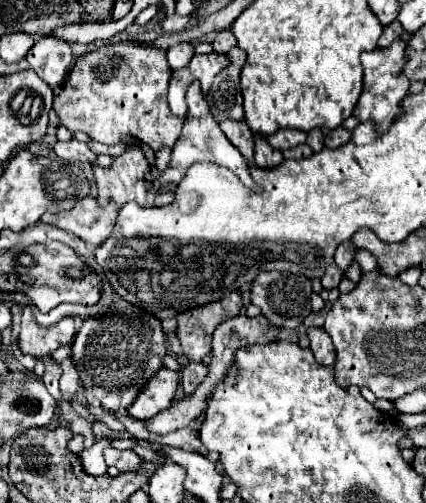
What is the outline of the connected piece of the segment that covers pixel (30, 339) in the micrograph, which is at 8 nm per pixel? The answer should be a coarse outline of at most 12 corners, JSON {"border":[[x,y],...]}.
{"border":[[23,308],[19,348],[35,358],[51,356],[75,334],[73,318],[43,328]]}

